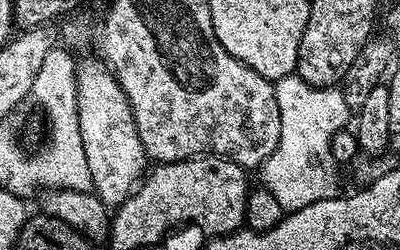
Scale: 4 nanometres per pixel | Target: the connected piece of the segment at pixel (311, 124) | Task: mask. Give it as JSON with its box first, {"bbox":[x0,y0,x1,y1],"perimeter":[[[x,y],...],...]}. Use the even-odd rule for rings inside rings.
{"bbox":[262,73,353,212],"perimeter":[[[293,73],[275,82],[275,95],[281,112],[281,140],[263,162],[262,185],[273,192],[284,212],[309,208],[309,204],[317,204],[317,200],[340,197],[341,166],[333,160],[331,141],[337,131],[344,129],[353,118],[342,89],[314,86],[299,78],[298,73]]]}

